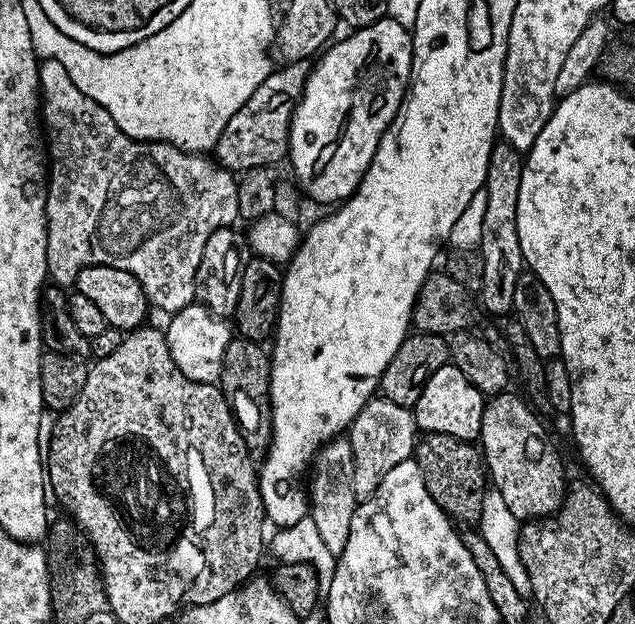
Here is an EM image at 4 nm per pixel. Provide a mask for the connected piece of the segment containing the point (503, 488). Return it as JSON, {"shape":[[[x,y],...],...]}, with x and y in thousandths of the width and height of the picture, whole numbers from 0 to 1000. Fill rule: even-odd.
{"shape":[[[806,630],[764,643],[753,715],[767,764],[806,825],[820,833],[855,833],[871,829],[888,804],[888,740],[861,686],[850,678],[852,665],[817,630]]]}

